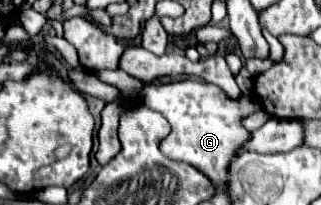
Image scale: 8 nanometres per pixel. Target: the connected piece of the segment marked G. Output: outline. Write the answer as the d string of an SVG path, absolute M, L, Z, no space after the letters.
M195 78L169 84L145 84L139 90L139 98L151 110L161 112L173 128L171 134L161 142L161 152L171 160L181 160L197 170L203 170L203 174L215 178L215 182L225 182L231 154L235 154L235 150L247 142L247 136L251 136L239 126L239 118L243 118L243 114L261 110L259 102L249 94L239 98L239 102L229 102L229 98L223 96L215 84Z

